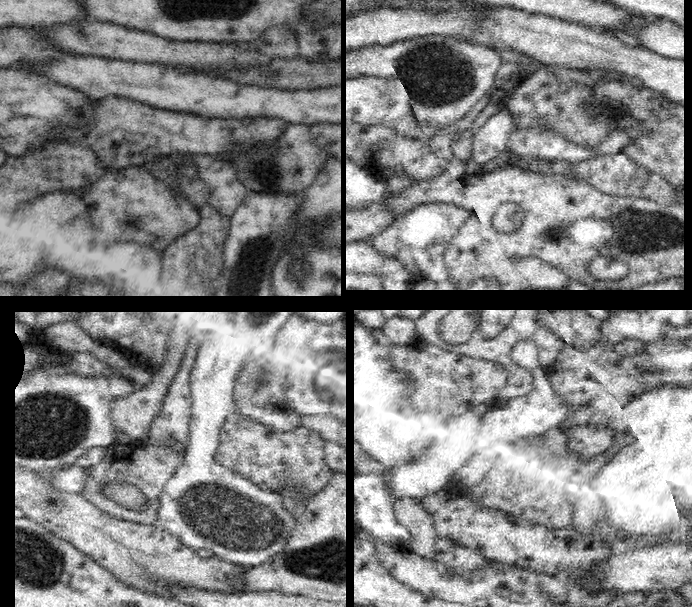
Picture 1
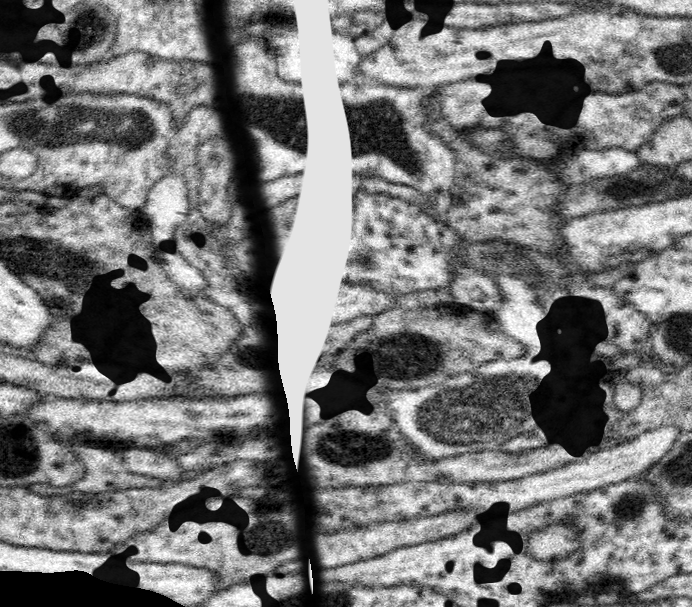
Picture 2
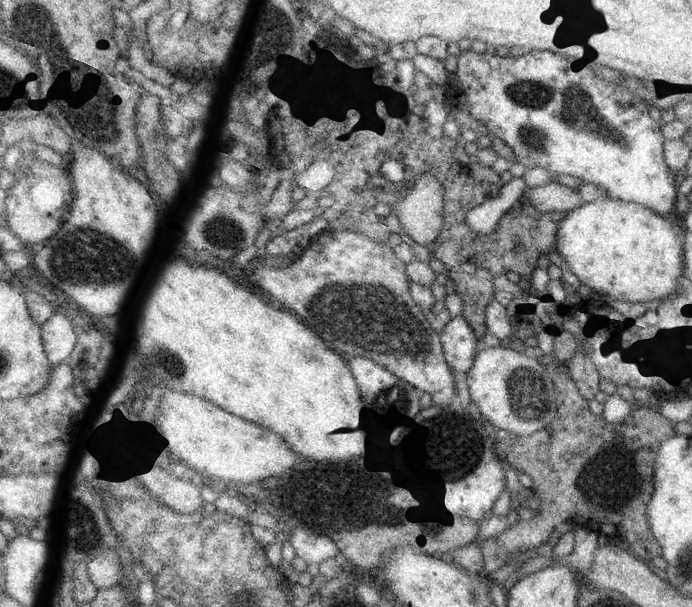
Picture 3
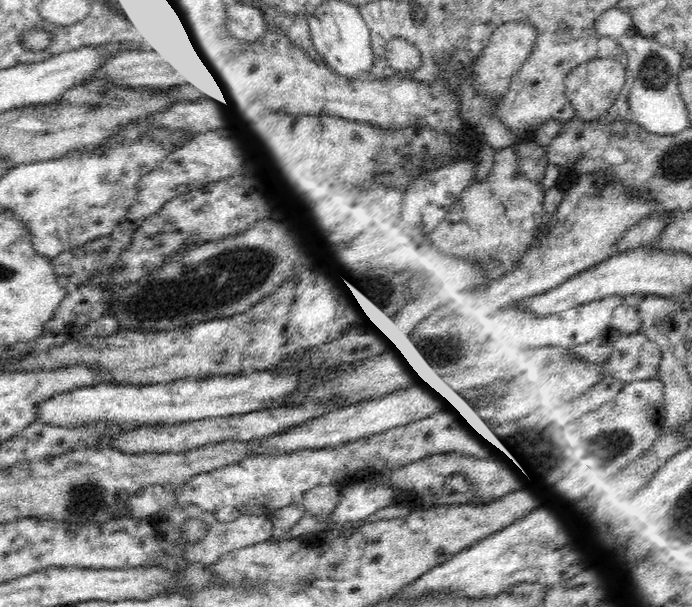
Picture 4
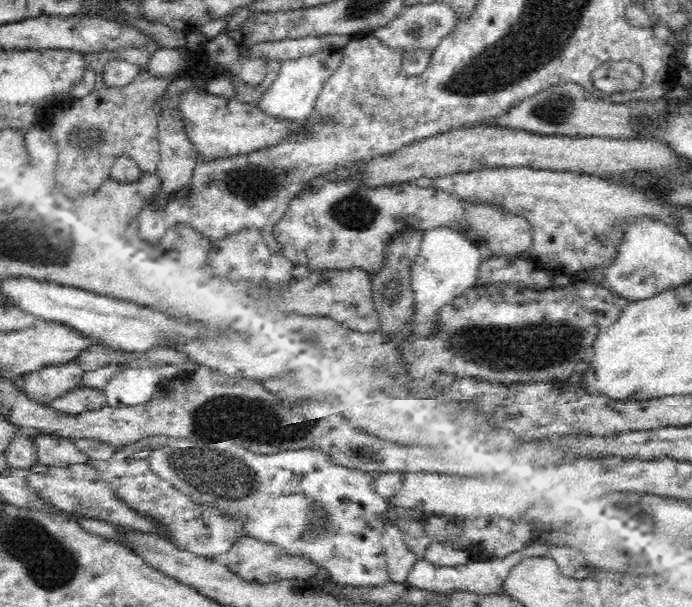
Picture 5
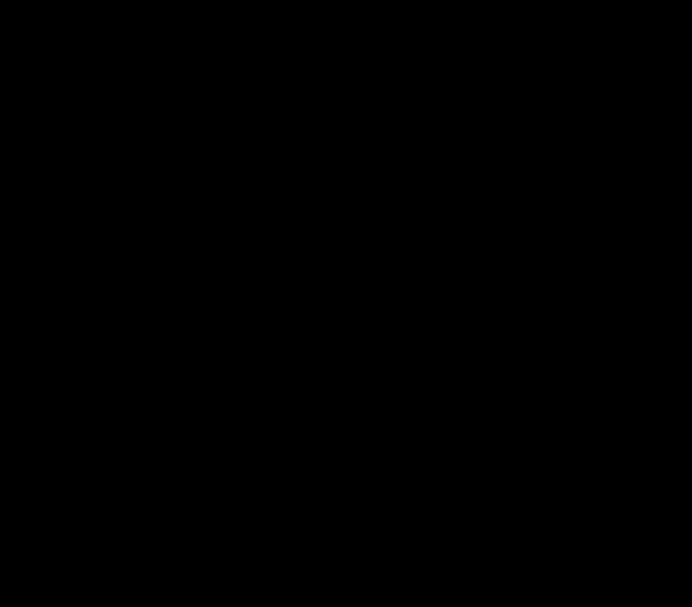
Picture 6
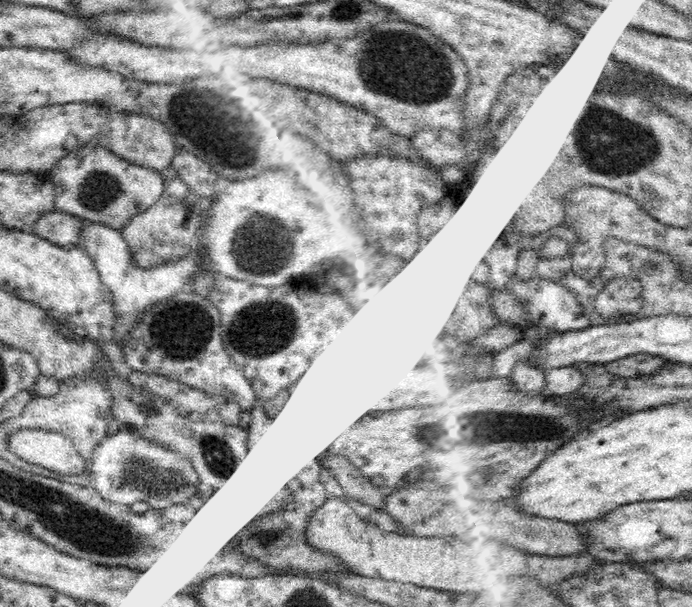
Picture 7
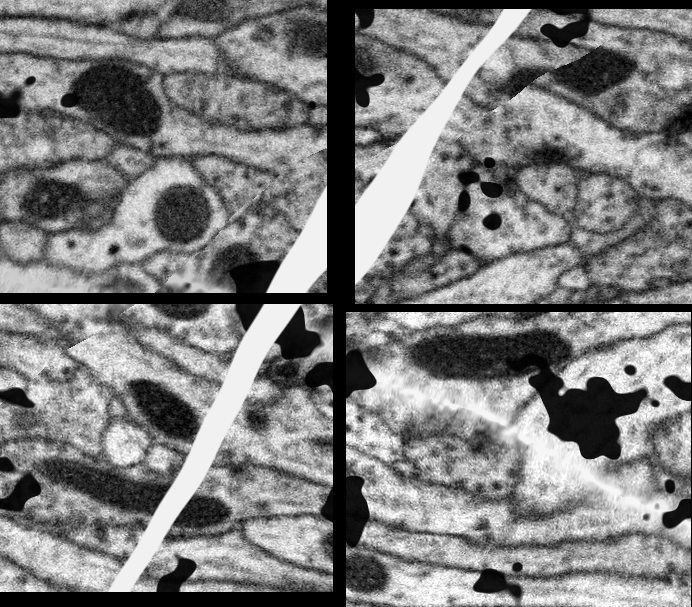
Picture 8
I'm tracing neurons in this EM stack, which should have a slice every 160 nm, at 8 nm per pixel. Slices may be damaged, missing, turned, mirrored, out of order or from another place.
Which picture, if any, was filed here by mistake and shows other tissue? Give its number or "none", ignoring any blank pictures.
3

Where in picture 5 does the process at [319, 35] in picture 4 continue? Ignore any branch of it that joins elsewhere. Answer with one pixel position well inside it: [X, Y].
[291, 97]

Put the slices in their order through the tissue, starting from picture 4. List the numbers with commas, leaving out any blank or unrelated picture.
4, 5, 2, 1, 7, 8

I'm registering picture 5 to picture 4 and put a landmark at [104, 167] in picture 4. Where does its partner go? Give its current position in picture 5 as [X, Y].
[561, 215]

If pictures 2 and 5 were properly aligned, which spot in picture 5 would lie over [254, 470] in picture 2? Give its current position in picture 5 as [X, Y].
[435, 550]

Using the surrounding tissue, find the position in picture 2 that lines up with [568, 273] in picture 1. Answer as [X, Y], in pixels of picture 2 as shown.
[101, 170]

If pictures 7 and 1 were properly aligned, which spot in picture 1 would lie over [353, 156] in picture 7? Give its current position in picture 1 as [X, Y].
[400, 191]

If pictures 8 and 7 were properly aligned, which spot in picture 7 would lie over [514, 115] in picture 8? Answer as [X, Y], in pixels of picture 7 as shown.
[548, 188]

